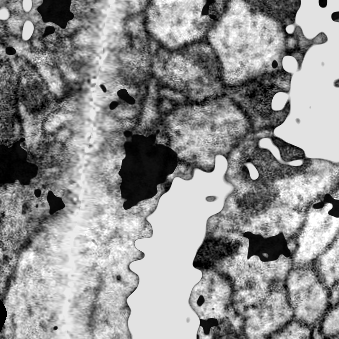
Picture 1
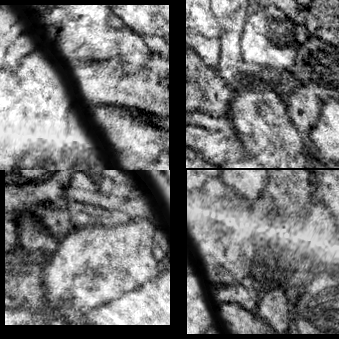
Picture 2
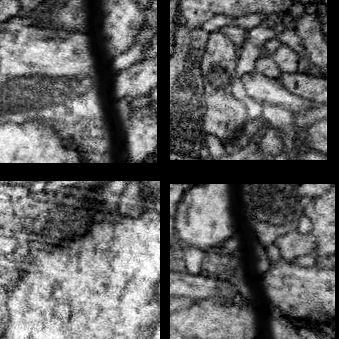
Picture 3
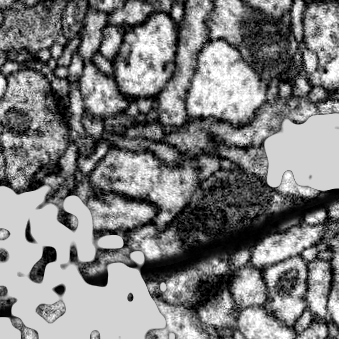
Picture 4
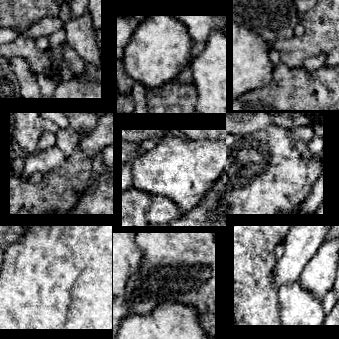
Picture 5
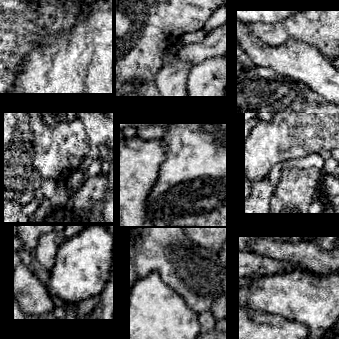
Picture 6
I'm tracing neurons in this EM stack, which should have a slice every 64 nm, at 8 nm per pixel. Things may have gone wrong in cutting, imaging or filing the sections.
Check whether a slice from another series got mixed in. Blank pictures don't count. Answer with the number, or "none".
2

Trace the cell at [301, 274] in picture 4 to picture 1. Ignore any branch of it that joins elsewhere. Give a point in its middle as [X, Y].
[330, 265]

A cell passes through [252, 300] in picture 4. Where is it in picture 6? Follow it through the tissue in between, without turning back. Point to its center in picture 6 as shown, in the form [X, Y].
[171, 81]

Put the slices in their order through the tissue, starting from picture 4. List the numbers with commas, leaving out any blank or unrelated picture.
4, 6, 3, 5, 1

